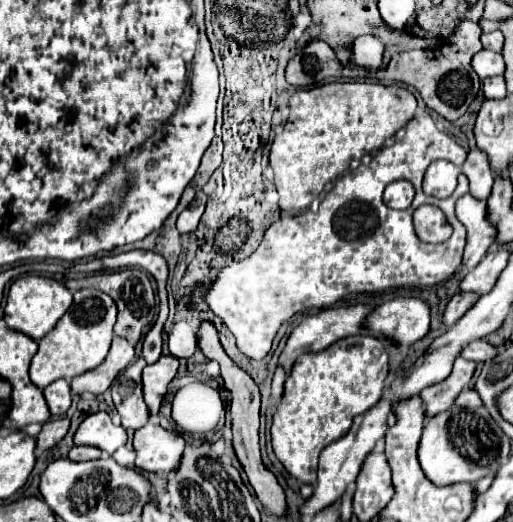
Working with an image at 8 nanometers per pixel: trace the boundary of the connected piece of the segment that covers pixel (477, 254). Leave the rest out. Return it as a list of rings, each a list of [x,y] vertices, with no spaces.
[[[471,194],[461,196],[455,204],[455,216],[467,228],[467,246],[463,254],[463,266],[467,270],[473,270],[479,264],[495,238],[495,228],[485,220],[485,214],[487,202],[477,200]]]

